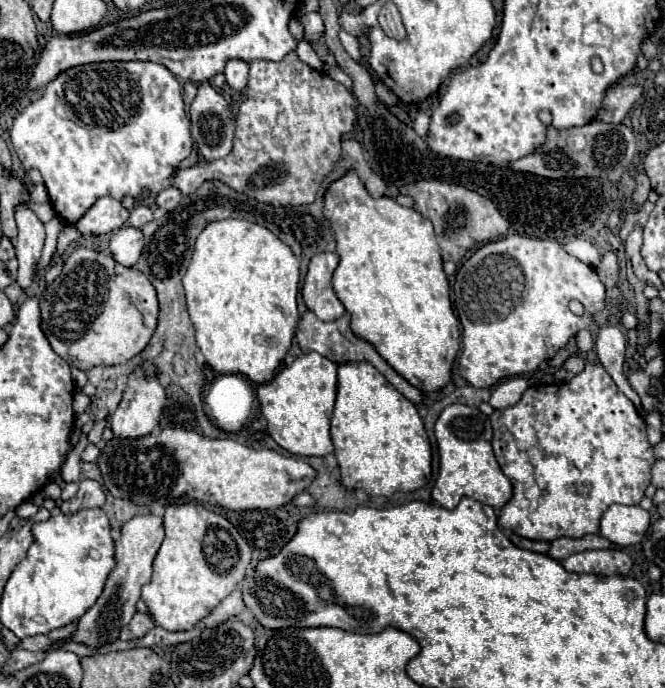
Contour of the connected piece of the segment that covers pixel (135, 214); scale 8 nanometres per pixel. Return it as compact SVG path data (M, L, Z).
M137 206L131 210L131 216L127 218L125 226L133 226L133 228L141 228L145 222L149 222L153 218L153 212L147 206Z

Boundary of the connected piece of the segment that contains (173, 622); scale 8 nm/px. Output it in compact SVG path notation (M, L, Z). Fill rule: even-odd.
M193 500L167 506L163 530L165 540L153 562L153 578L143 586L141 598L157 626L169 632L191 630L237 588L249 568L251 548L227 518Z

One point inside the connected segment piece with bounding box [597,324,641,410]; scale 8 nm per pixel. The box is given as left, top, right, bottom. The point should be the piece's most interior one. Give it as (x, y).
(611, 342)

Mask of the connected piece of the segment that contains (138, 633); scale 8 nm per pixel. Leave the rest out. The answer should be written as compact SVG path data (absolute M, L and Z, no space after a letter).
M135 614L133 620L121 630L121 640L137 640L137 638L143 638L151 628L153 628L153 620L145 614Z

